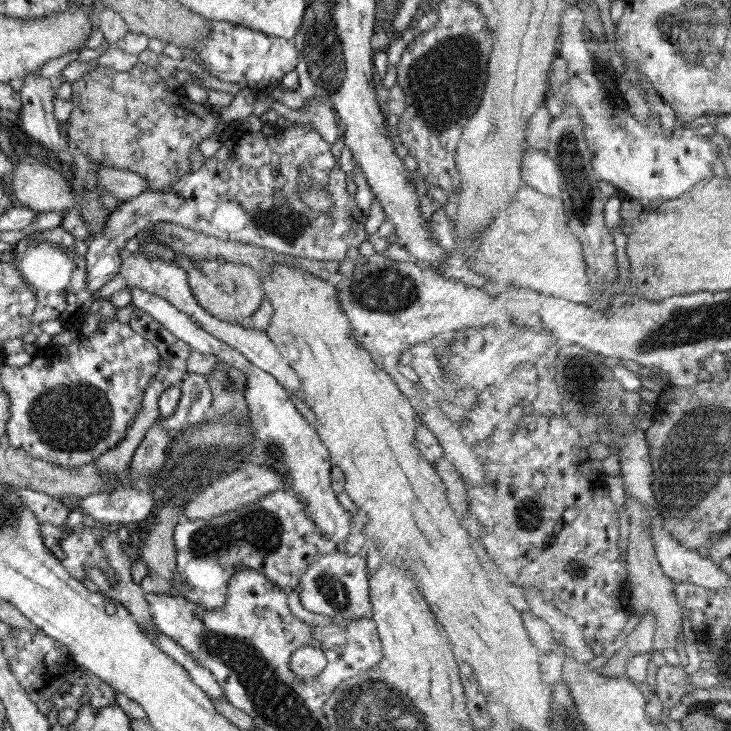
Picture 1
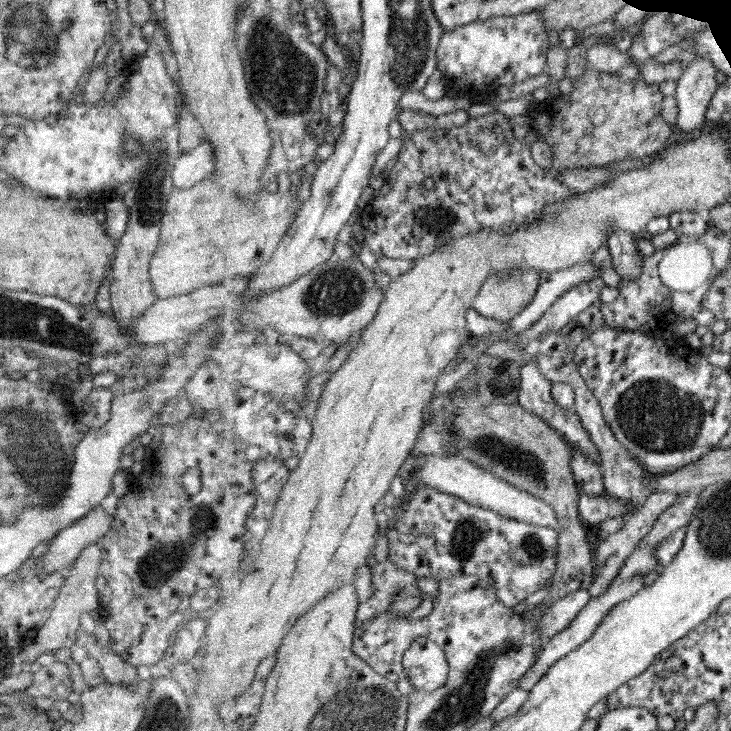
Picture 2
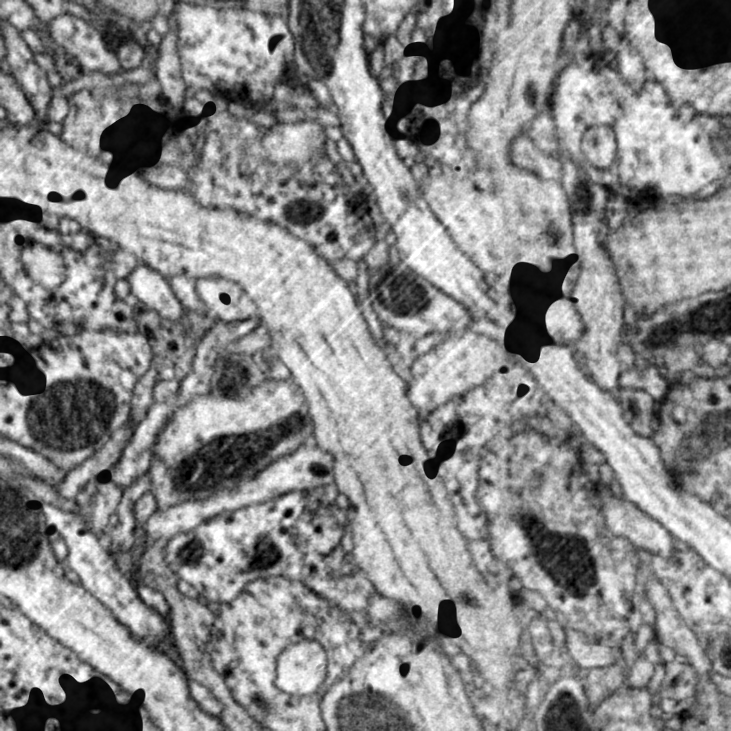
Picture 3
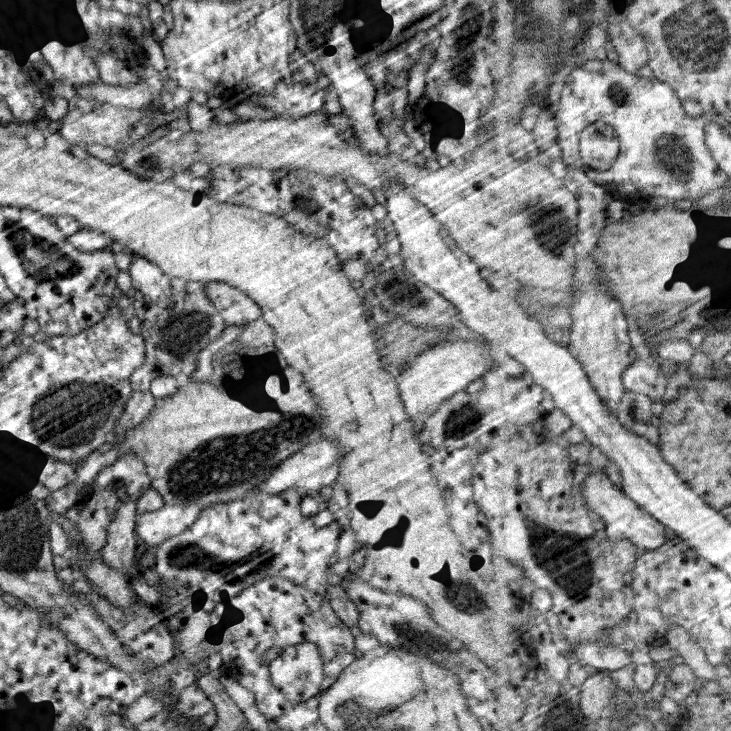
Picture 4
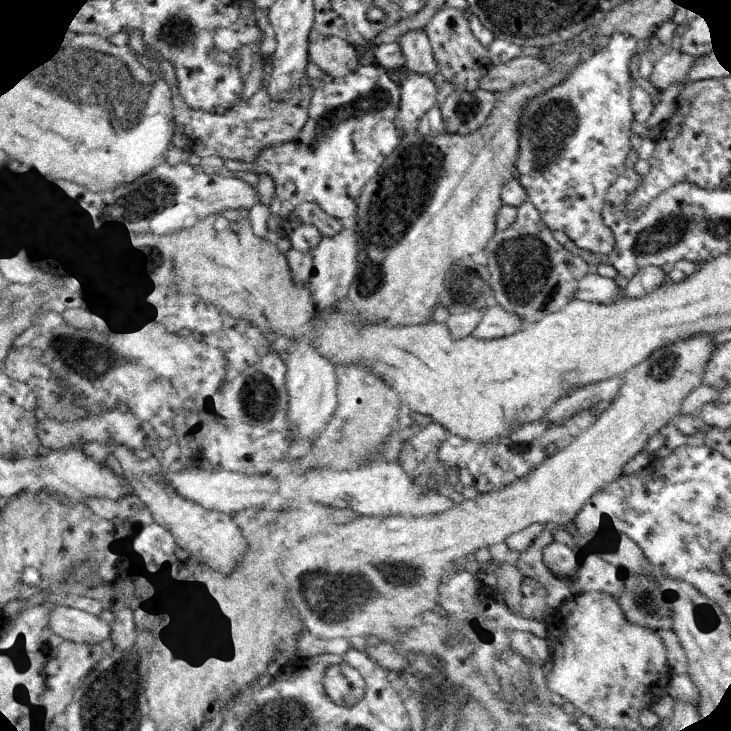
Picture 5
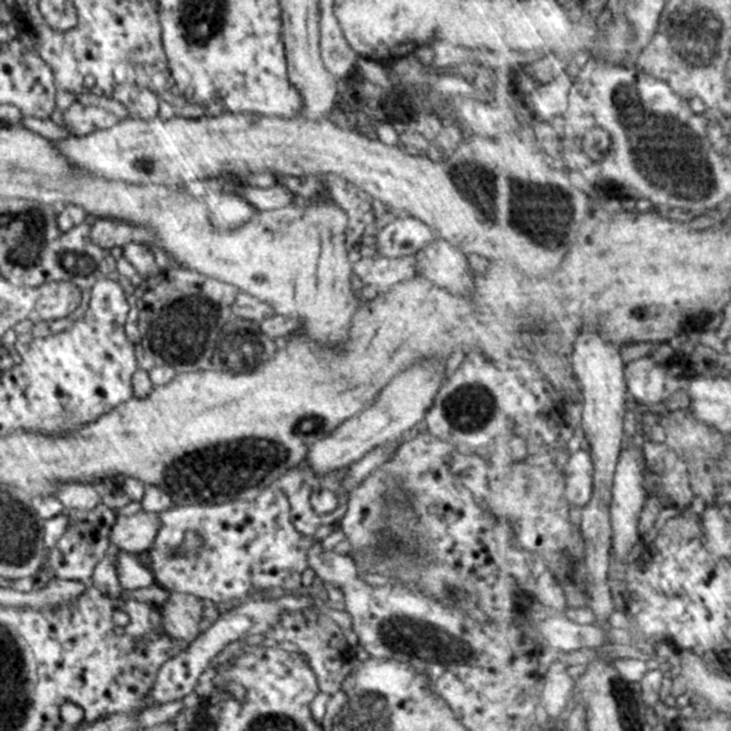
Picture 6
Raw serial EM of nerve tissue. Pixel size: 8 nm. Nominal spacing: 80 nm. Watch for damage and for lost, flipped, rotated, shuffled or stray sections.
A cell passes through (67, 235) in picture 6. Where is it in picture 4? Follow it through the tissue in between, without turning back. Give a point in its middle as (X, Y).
(88, 285)

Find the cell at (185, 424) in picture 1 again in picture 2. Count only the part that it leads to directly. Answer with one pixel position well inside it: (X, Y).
(536, 395)

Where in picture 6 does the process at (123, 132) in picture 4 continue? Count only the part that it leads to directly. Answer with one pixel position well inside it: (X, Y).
(80, 121)

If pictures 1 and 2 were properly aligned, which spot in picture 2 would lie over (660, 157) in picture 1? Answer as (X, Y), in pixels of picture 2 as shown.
(70, 157)

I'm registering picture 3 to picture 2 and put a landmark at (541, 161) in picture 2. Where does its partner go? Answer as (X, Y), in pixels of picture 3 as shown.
(189, 161)

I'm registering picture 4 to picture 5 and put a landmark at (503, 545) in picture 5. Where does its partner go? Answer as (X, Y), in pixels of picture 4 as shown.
(386, 140)

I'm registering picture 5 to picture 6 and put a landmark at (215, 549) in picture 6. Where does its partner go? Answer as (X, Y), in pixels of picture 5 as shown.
(352, 129)

